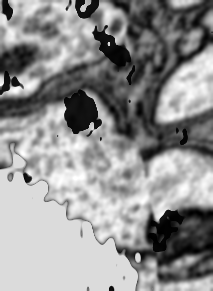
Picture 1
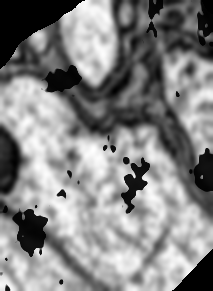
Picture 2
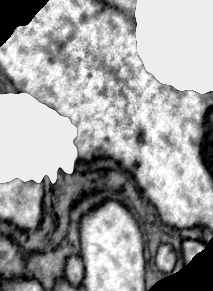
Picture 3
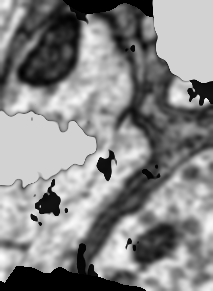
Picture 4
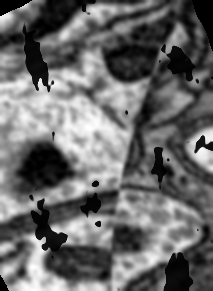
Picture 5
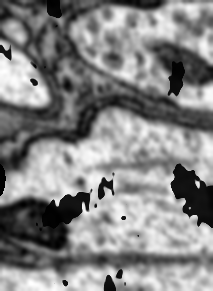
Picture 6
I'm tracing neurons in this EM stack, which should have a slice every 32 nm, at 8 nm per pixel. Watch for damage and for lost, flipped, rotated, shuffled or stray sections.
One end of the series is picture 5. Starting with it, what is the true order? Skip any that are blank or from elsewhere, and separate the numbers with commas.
5, 6, 4, 1, 2, 3

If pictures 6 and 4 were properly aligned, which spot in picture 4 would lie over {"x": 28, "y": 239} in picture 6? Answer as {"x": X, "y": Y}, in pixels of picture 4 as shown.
{"x": 38, "y": 46}

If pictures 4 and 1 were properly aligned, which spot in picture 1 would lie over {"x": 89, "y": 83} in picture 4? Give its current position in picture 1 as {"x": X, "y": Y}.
{"x": 169, "y": 190}

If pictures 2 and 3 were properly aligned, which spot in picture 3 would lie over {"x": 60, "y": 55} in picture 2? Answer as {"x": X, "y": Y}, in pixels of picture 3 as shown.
{"x": 147, "y": 241}

